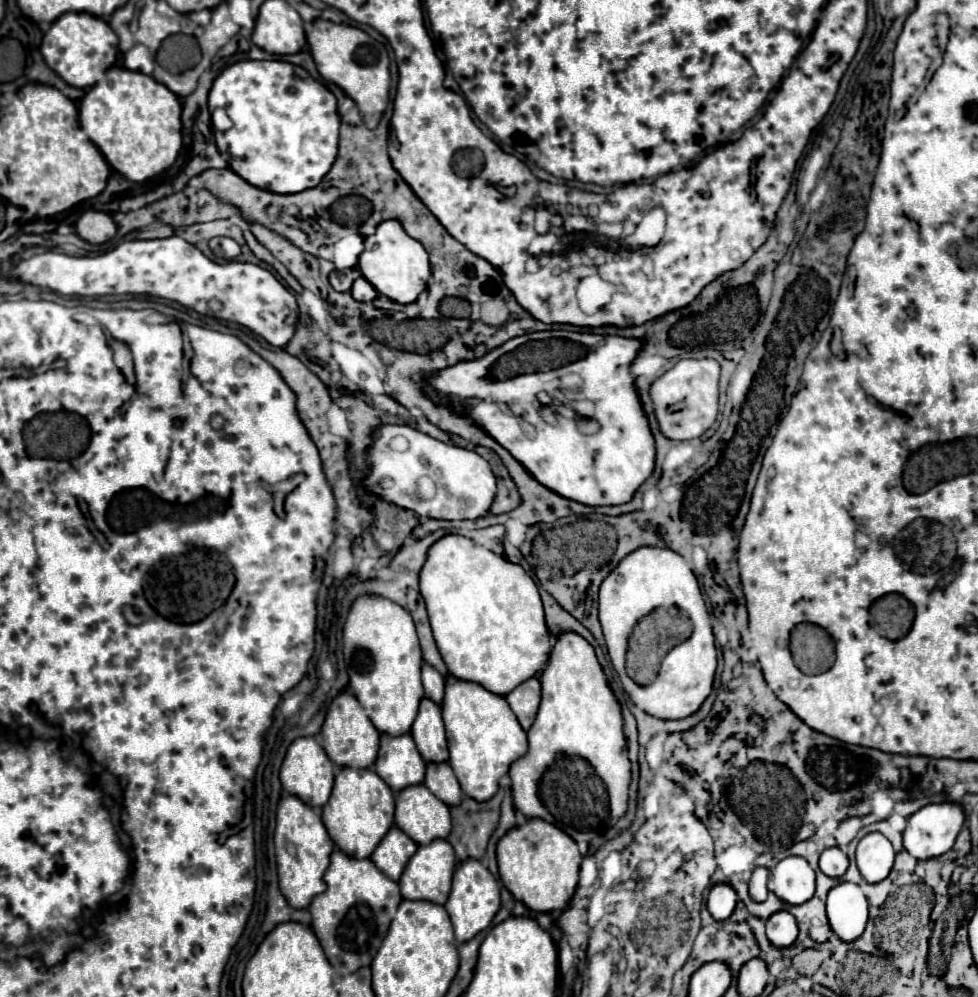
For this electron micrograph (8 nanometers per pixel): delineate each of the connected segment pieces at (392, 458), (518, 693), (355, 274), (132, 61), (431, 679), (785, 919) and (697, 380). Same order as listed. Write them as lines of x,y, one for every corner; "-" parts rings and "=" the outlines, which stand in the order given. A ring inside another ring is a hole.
384,426
370,448
370,476
366,478
366,486
372,492
384,496
388,502
412,510
420,516
438,520
466,520
466,518
474,520
490,512
490,502
494,500
496,490
496,478
488,462
472,450
464,450
434,440
410,426
-
394,436
406,436
408,448
404,452
390,448
390,440
-
382,478
392,480
394,486
390,488
390,492
384,492
378,486
-
424,478
430,484
426,488
428,492
416,494
418,482
=
530,678
530,680
522,682
510,694
506,694
506,702
510,704
512,712
516,714
520,726
524,730
528,730
534,724
538,706
540,706
540,680
=
346,268
346,270
334,270
330,272
330,284
334,286
334,290
338,292
348,292
354,284
356,278
360,278
360,270
358,268
=
134,46
132,50
128,50
124,54
124,66
128,70
134,70
134,72
152,74
152,70
154,70
154,58
152,58
150,50
146,50
146,46
=
424,662
422,666
422,686
424,686
424,692
426,692
426,698
430,698
434,704
442,704
442,698
444,698
444,686
446,686
446,680
430,666
=
776,912
766,922
766,936
770,944
778,950
784,950
796,942
798,936
798,924
792,914
788,912
=
712,358
680,360
674,368
664,372
650,390
660,430
672,440
690,440
702,436
718,416
718,378
720,364

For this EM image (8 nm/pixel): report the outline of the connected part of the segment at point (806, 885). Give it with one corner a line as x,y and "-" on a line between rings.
784,858
772,870
774,894
786,904
798,906
814,896
816,874
804,858

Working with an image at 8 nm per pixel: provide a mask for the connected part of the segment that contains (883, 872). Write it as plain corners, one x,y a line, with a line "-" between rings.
866,834
856,848
856,866
862,874
862,878
870,884
882,882
894,864
894,850
890,846
890,842
878,834

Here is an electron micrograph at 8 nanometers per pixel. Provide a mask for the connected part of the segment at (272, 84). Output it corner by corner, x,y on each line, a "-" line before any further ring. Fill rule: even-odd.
282,60
236,62
214,80
208,106
228,112
232,128
216,132
218,150
230,168
256,188
276,194
314,188
336,160
340,129
336,96
302,66

